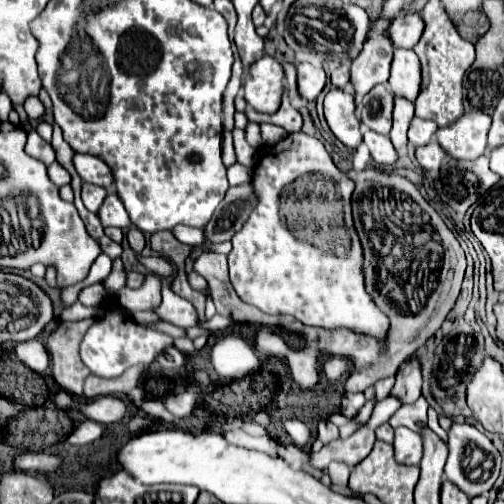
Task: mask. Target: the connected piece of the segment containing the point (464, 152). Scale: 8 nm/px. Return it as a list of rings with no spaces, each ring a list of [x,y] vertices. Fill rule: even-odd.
[[[482,110],[462,114],[454,124],[436,132],[438,144],[456,160],[476,160],[486,150],[490,116]]]

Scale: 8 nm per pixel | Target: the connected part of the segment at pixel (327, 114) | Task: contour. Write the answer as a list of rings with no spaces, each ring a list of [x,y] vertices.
[[[332,88],[324,98],[324,118],[334,136],[348,148],[362,144],[360,122],[354,114],[354,98],[338,88]]]

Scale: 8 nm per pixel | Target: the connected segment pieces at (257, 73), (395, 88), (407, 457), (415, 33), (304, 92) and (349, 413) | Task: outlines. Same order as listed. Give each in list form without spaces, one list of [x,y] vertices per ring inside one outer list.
[[[262,56],[256,60],[248,74],[244,76],[244,100],[256,112],[274,114],[280,106],[280,96],[284,90],[284,70],[272,56]]]
[[[394,50],[392,72],[388,80],[394,96],[406,98],[414,102],[420,94],[422,74],[420,74],[420,60],[412,50]]]
[[[396,428],[394,452],[398,464],[418,466],[422,460],[422,438],[408,428]]]
[[[402,14],[390,22],[386,34],[394,48],[414,48],[422,36],[422,28],[424,24],[418,14]]]
[[[310,62],[298,64],[298,94],[308,102],[316,100],[326,84],[326,74],[322,68],[312,66]]]
[[[346,394],[342,398],[342,406],[340,406],[340,412],[346,416],[346,418],[356,418],[360,408],[366,404],[366,398],[364,394]]]

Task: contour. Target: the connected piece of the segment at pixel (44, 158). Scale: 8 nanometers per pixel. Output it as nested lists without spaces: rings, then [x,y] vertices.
[[[34,130],[28,134],[26,152],[28,152],[28,154],[34,154],[34,156],[36,156],[40,162],[44,162],[46,166],[48,166],[50,162],[54,162],[54,150],[52,150],[52,146],[46,144],[46,142],[38,136],[38,132],[34,132]]]

